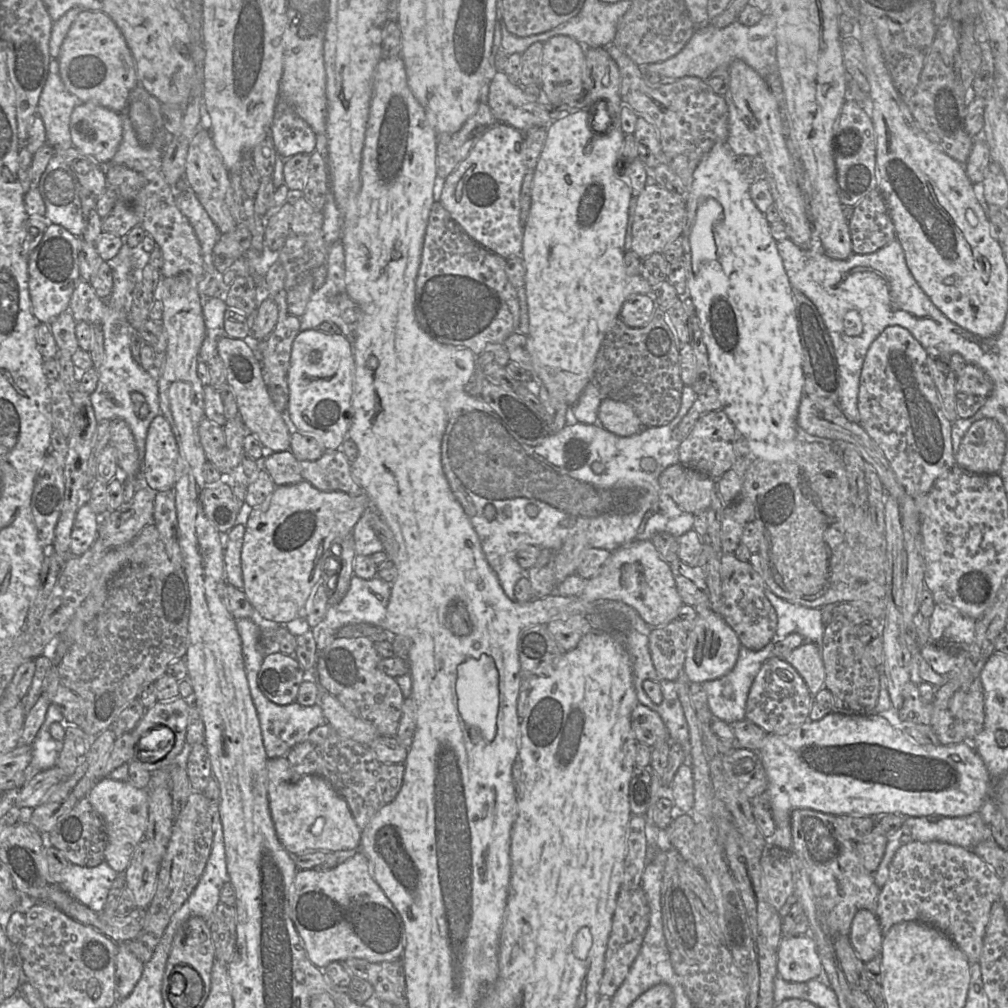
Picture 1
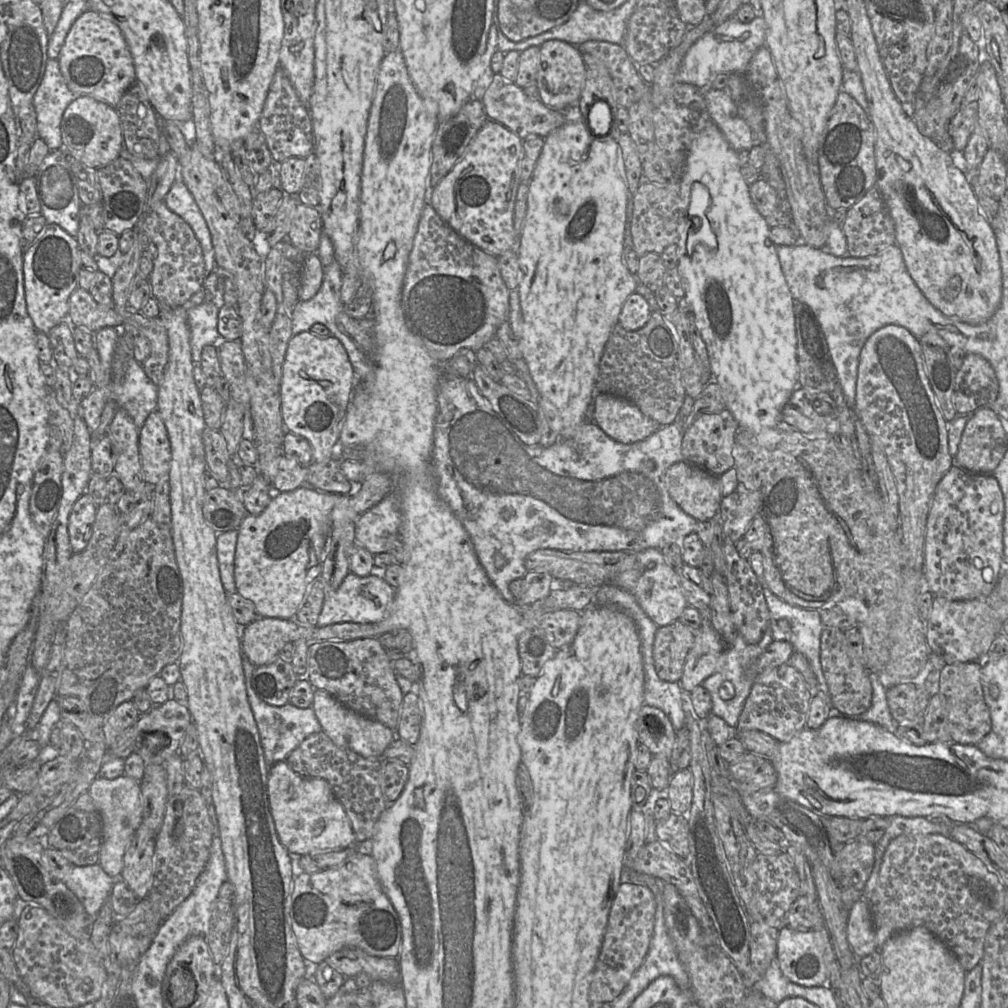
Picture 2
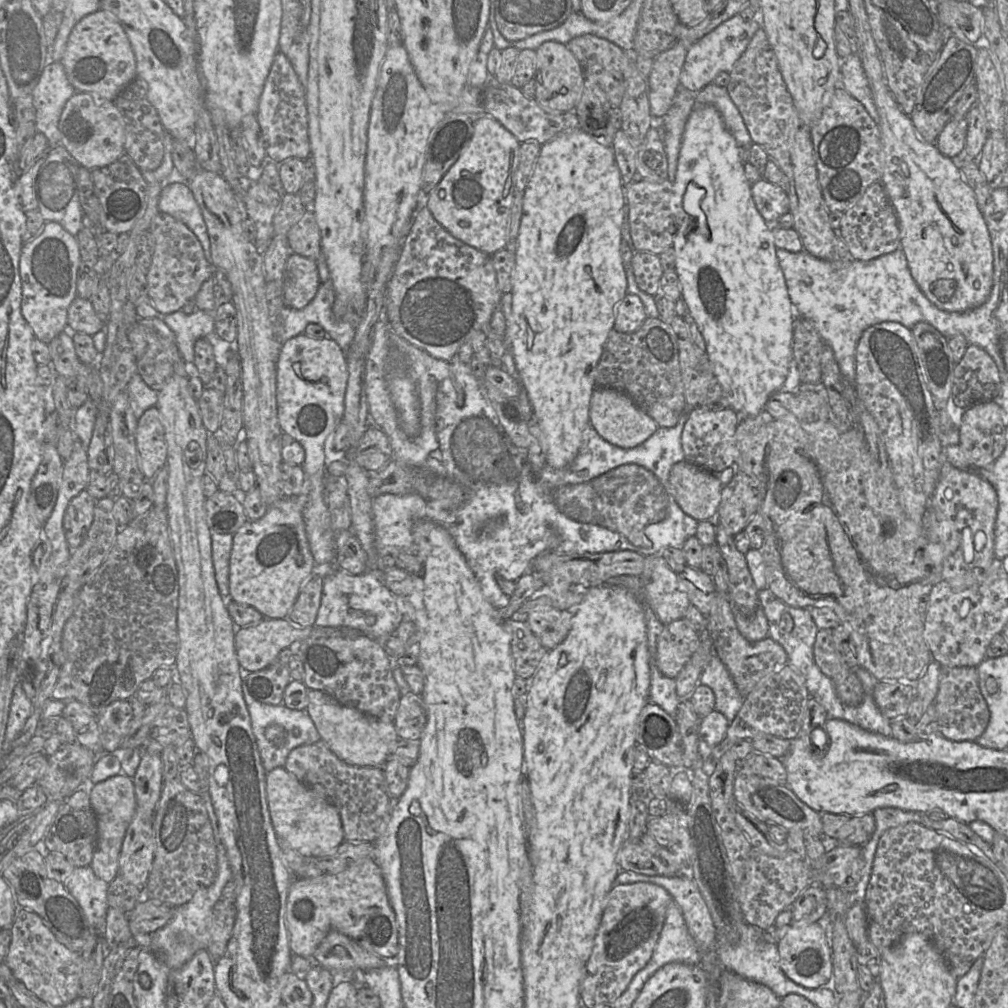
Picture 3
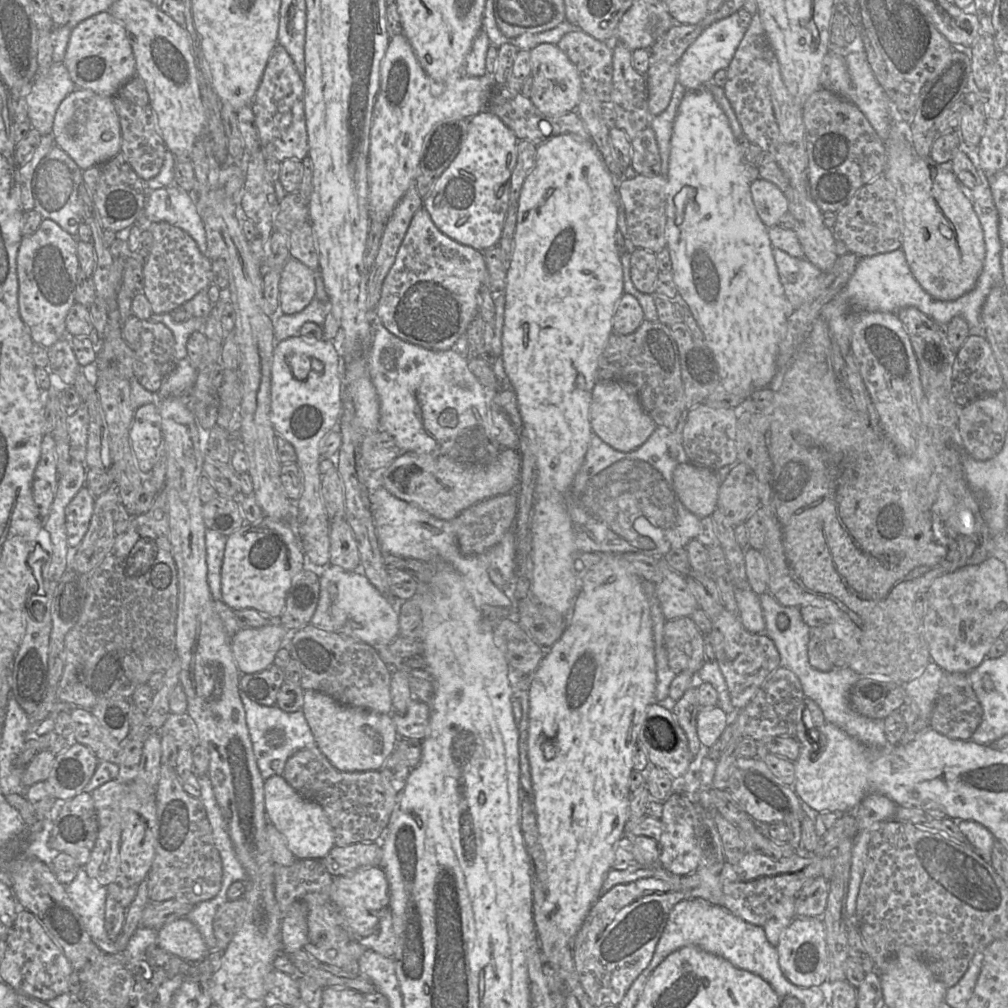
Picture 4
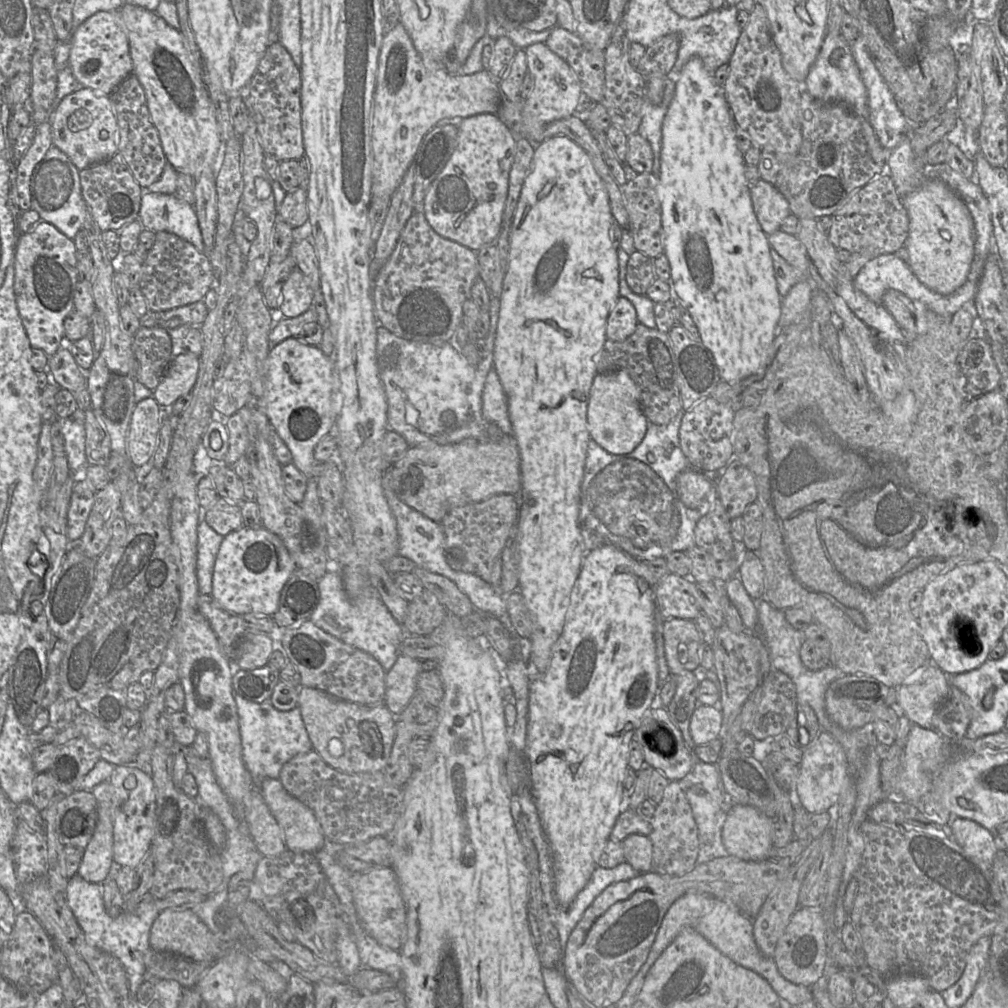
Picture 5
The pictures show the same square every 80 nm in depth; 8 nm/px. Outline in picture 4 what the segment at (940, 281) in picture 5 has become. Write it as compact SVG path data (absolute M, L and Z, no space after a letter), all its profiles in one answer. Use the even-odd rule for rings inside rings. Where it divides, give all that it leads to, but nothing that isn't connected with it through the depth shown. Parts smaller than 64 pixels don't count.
M896 118L892 123L886 147L886 169L883 176L892 185L902 224L902 246L908 266L919 285L934 299L953 301L974 289L983 270L986 256L984 233L967 191L949 165L936 165L917 155L910 124Z

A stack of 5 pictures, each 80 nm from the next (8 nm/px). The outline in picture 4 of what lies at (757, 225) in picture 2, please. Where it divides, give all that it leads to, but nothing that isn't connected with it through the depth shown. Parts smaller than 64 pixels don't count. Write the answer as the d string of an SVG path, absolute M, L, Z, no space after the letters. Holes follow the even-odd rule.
M707 87L689 89L683 96L678 107L671 136L671 151L669 157L668 174L666 178L666 249L668 249L672 263L672 276L678 290L678 300L685 302L694 319L703 332L705 343L711 351L720 377L720 384L724 388L740 397L749 398L755 391L767 387L777 373L777 356L779 344L783 339L787 320L793 313L793 308L785 297L777 266L773 257L768 228L760 220L750 192L750 183L744 173L741 149L737 142L729 120L714 99Z

